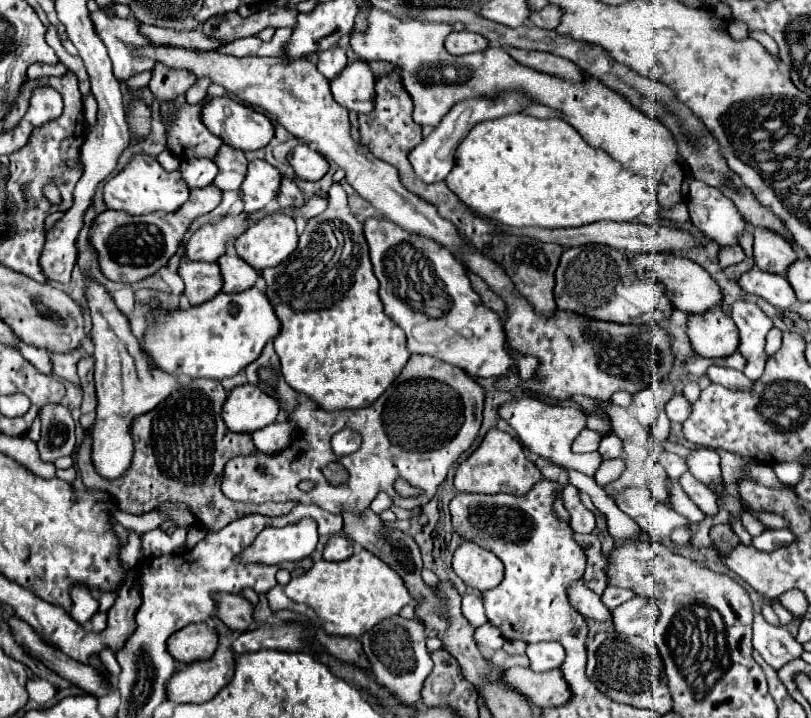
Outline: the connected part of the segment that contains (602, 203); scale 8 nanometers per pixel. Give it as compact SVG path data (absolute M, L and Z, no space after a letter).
M512 114L476 124L458 146L456 164L446 176L446 184L474 212L514 228L576 228L600 220L634 220L650 202L654 202L658 193L658 182L654 177L644 178L612 160L606 152L588 146L578 130L566 120L542 120L528 114Z

